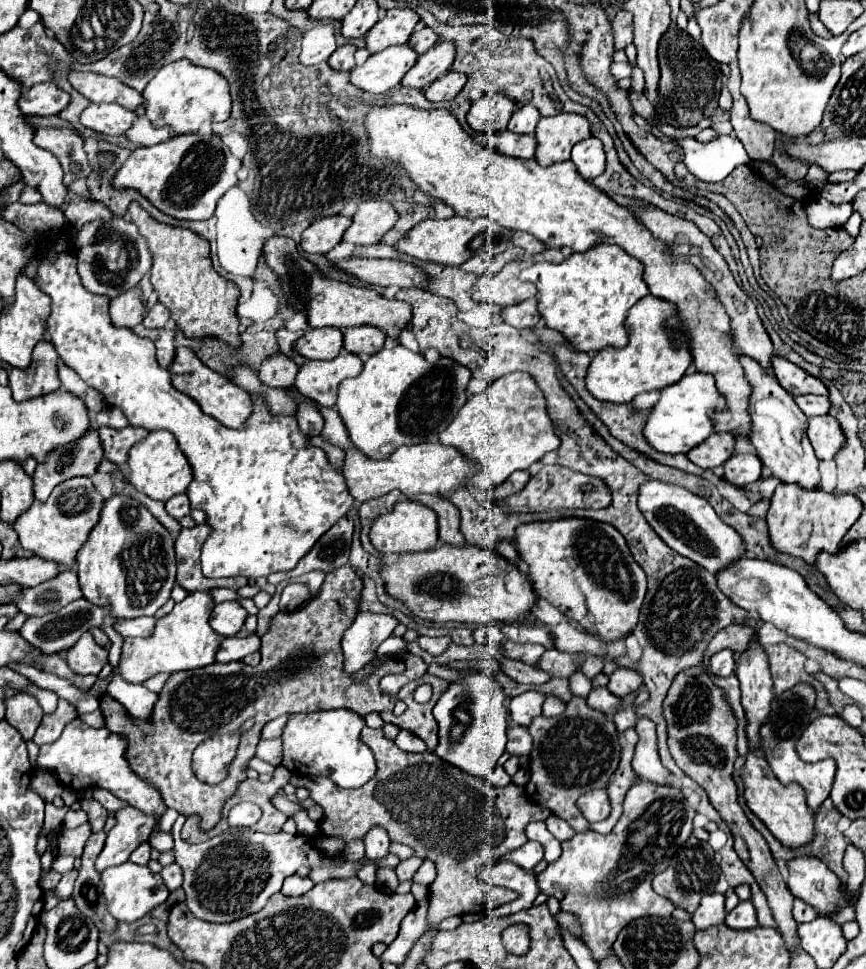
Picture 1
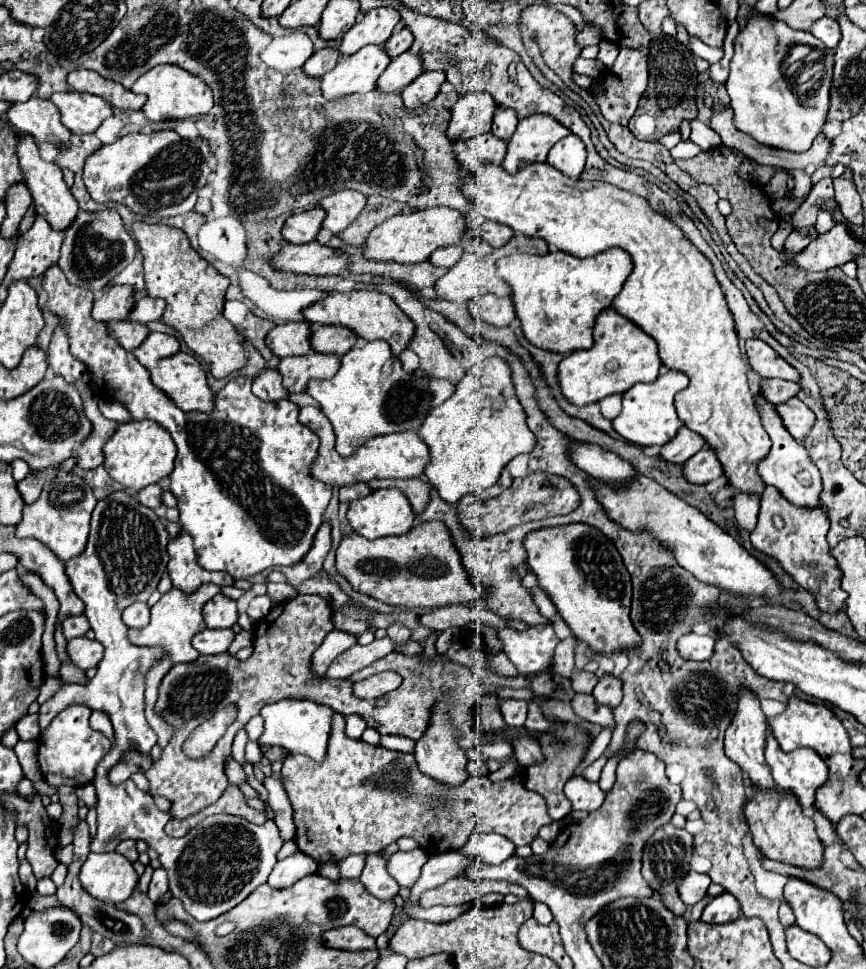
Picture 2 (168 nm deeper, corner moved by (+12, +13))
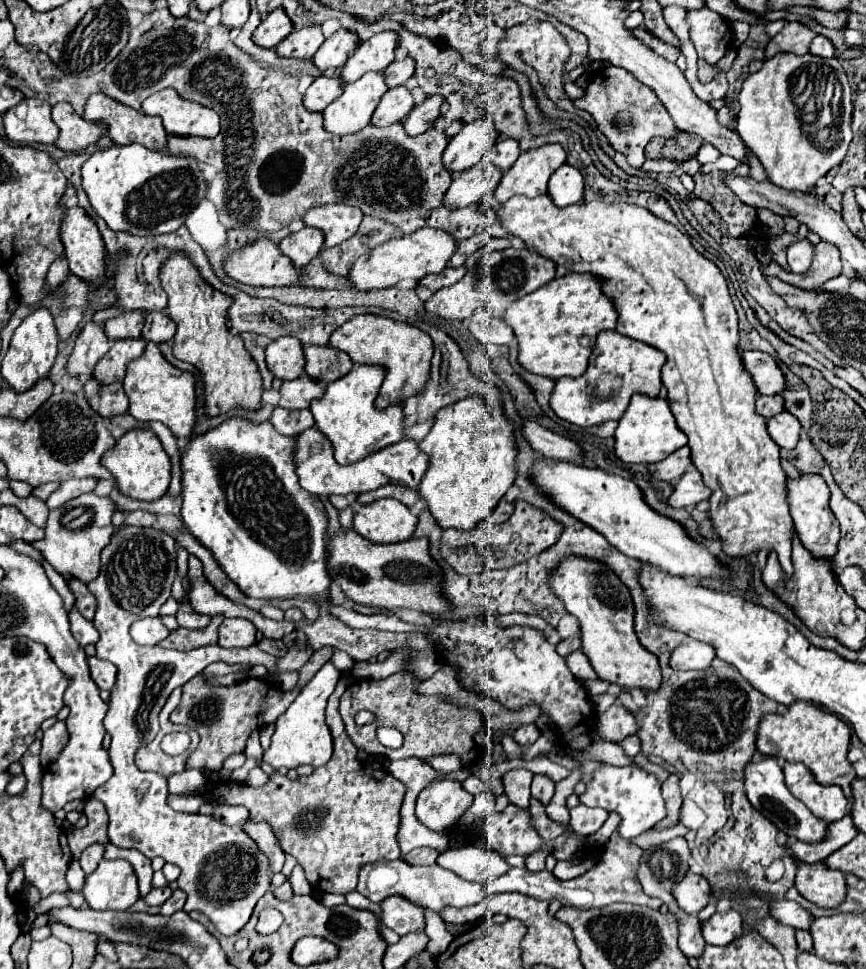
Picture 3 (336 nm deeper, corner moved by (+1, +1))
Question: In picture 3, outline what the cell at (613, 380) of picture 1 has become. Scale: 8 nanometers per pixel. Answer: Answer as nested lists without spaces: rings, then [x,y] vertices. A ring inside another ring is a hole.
[[[616,330],[600,332],[586,372],[578,378],[560,378],[552,390],[550,408],[558,418],[582,428],[598,426],[606,420],[618,420],[622,418],[632,394],[646,394],[650,398],[658,396],[664,362],[666,356],[648,344],[622,336]]]

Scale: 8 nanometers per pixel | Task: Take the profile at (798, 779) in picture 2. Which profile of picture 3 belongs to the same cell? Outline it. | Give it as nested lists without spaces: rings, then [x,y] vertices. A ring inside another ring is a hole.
[[[786,764],[784,782],[792,790],[792,796],[802,800],[824,822],[836,822],[846,816],[848,800],[842,790],[838,786],[818,784],[804,764]]]

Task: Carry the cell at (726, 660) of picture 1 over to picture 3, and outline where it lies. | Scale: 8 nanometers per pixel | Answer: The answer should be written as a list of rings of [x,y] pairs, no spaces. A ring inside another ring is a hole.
[[[684,640],[670,654],[670,666],[674,670],[706,670],[714,658],[716,654],[710,644],[698,640]]]

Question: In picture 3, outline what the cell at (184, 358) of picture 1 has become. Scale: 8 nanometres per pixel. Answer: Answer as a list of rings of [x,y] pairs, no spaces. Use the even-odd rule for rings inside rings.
[[[148,342],[144,354],[126,366],[122,386],[130,400],[130,416],[140,422],[162,422],[176,438],[190,438],[194,428],[194,376],[168,364],[154,342]]]

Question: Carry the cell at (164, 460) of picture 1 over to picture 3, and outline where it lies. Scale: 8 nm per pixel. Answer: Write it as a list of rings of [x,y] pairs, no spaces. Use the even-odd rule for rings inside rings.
[[[130,430],[126,432],[114,448],[106,450],[106,454],[102,454],[102,466],[108,468],[116,482],[118,482],[118,490],[124,496],[130,496],[134,500],[144,500],[144,502],[152,502],[162,498],[168,492],[168,484],[170,484],[170,458],[162,448],[160,438],[152,432],[152,430]]]

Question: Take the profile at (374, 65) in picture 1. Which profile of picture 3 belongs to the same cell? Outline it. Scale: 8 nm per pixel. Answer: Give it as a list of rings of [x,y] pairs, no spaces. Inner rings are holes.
[[[368,72],[360,80],[346,84],[344,92],[322,112],[324,130],[338,136],[362,130],[370,124],[370,118],[386,90],[380,72]]]

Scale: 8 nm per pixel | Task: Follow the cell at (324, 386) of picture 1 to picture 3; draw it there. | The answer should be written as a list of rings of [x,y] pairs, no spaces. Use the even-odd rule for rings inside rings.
[[[304,374],[296,380],[282,382],[280,386],[280,406],[286,410],[302,410],[308,408],[312,400],[322,398],[324,386],[318,382],[310,382]]]

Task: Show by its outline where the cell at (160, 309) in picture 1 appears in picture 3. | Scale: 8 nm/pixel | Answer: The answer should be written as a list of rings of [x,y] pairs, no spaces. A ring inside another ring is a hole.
[[[152,312],[148,316],[148,322],[146,322],[144,330],[142,330],[142,336],[150,342],[162,344],[162,342],[172,340],[174,332],[176,332],[176,324],[168,318],[166,312]]]

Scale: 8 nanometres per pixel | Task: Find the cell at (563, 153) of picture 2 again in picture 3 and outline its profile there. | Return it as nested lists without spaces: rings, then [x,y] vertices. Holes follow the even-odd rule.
[[[562,164],[548,182],[548,194],[558,208],[576,204],[584,196],[584,178],[570,164]]]

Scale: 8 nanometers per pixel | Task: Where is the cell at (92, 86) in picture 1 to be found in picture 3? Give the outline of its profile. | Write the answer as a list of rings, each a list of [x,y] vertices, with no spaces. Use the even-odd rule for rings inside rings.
[[[92,94],[86,102],[86,112],[84,112],[86,120],[92,122],[104,122],[106,124],[106,136],[118,144],[118,146],[126,146],[126,144],[142,144],[150,150],[164,150],[166,148],[166,130],[160,122],[158,116],[146,116],[134,108],[128,108],[124,104],[118,104],[116,100],[108,98],[106,94]]]

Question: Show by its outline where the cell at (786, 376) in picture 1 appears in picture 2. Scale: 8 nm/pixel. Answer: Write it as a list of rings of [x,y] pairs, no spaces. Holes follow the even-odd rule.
[[[747,340],[745,352],[751,368],[761,378],[783,378],[783,380],[799,382],[799,372],[763,340]]]

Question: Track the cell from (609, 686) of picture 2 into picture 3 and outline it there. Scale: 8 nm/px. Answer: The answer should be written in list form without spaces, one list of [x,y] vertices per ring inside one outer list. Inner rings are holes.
[[[614,704],[604,714],[598,716],[596,732],[602,740],[618,744],[624,738],[634,736],[638,732],[638,724],[636,724],[636,718],[624,706]]]

